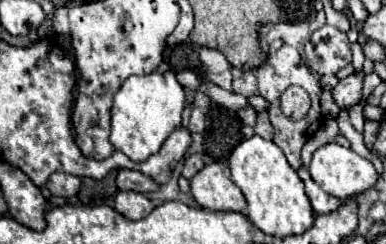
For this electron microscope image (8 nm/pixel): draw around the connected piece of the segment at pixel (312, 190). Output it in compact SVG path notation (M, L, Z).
M308 179L304 183L306 183L306 195L310 197L310 203L312 203L312 209L314 209L316 215L322 215L322 213L328 215L328 213L338 211L338 207L342 205L340 199L324 193L312 179Z

